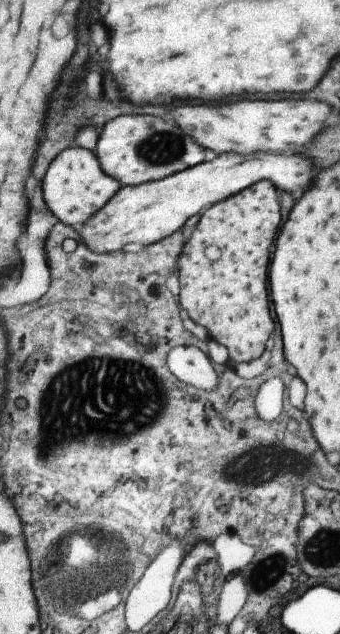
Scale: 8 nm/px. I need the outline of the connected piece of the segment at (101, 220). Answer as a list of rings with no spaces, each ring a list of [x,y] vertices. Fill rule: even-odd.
[[[222,153],[218,155],[214,161],[196,164],[194,167],[181,170],[171,176],[154,180],[151,182],[144,182],[137,186],[124,186],[117,189],[112,197],[104,204],[97,212],[94,212],[89,220],[84,224],[77,227],[77,234],[79,240],[94,253],[103,254],[106,252],[120,251],[126,243],[138,243],[143,246],[160,241],[163,237],[180,230],[184,221],[195,213],[202,212],[206,207],[215,204],[216,202],[226,199],[229,195],[241,192],[242,189],[254,184],[260,180],[268,180],[276,187],[284,187],[284,191],[294,193],[296,189],[304,191],[310,183],[312,177],[312,167],[308,159],[302,157],[294,157],[294,154],[235,154],[235,153]]]

